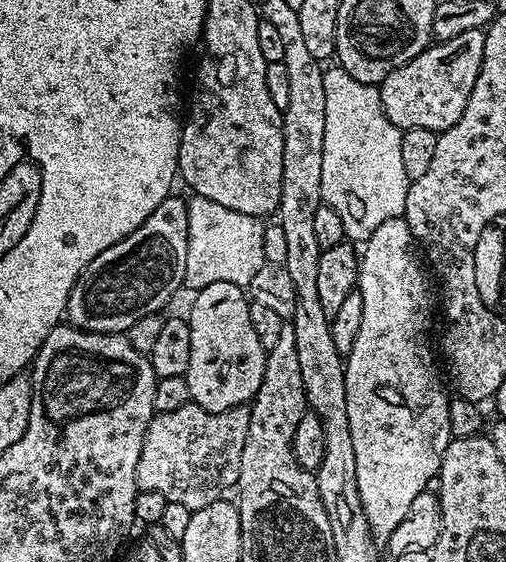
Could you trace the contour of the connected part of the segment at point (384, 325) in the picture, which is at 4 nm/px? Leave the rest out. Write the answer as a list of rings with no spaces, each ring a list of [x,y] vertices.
[[[404,216],[387,219],[365,240],[359,253],[359,272],[357,289],[363,299],[363,323],[359,323],[359,335],[355,335],[355,343],[344,358],[345,386],[347,387],[347,423],[351,423],[351,443],[355,443],[355,479],[359,479],[359,499],[363,503],[363,511],[367,515],[367,523],[371,527],[374,538],[387,539],[399,523],[403,523],[403,515],[407,515],[415,495],[426,492],[430,488],[429,480],[436,478],[441,471],[441,460],[447,451],[449,442],[449,398],[441,386],[441,377],[437,374],[437,365],[433,362],[433,349],[429,346],[429,328],[433,325],[433,293],[429,290],[429,277],[422,258],[413,254],[415,242],[411,227]]]

